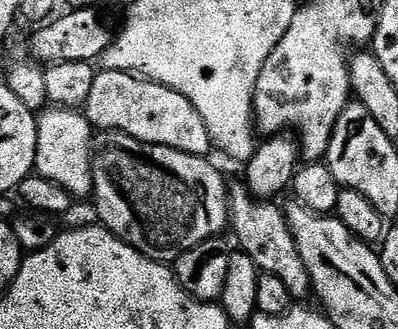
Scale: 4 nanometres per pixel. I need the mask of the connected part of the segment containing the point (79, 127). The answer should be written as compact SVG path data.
M50 106L37 117L37 122L34 159L37 175L64 186L64 190L68 190L75 198L89 197L94 191L94 172L90 168L90 153L96 132L90 127L86 115L73 108Z

